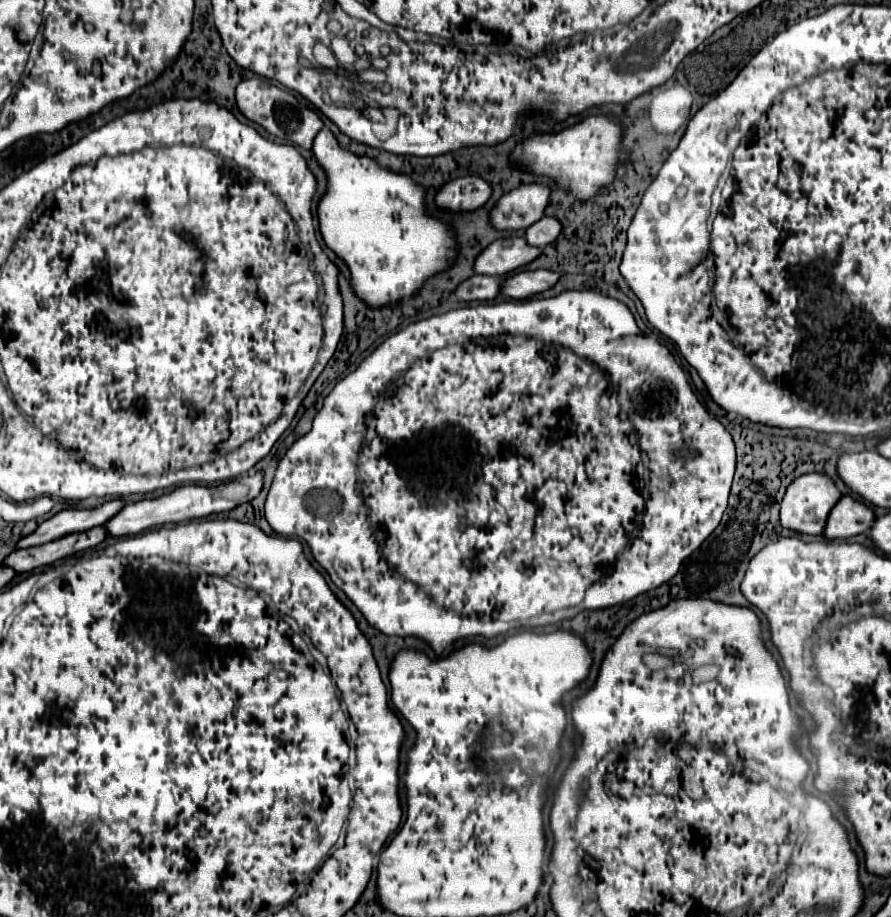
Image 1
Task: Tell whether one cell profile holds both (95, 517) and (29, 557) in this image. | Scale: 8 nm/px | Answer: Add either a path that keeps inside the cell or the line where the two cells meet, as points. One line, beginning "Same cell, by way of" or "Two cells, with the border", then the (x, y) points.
Two cells, with the border (15, 549), (21, 550), (32, 546), (41, 546), (42, 544), (58, 540), (58, 538), (63, 538), (68, 534), (85, 532), (98, 526), (103, 527)

